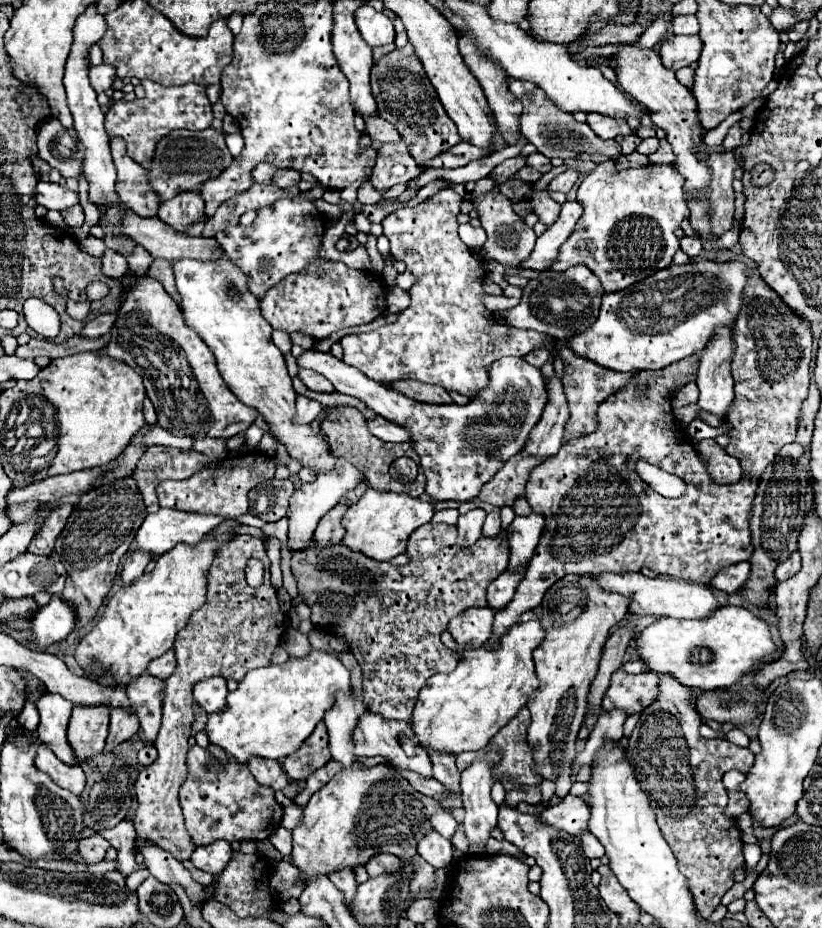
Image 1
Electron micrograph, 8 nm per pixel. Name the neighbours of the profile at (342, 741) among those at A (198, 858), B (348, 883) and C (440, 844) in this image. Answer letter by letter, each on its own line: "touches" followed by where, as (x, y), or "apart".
A: apart
B: touches (342, 870)
C: touches (419, 853)

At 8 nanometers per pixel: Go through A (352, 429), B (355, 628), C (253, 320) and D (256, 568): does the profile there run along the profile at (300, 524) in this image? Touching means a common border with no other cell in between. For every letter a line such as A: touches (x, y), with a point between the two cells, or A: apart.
A: touches (353, 464)
B: touches (303, 548)
C: touches (330, 470)
D: apart

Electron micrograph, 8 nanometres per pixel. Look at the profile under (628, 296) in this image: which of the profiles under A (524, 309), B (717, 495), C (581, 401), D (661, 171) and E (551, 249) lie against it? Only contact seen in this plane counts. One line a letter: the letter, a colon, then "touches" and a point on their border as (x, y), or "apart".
A: touches (591, 323)
B: touches (667, 365)
C: touches (595, 363)
D: touches (622, 288)
E: apart

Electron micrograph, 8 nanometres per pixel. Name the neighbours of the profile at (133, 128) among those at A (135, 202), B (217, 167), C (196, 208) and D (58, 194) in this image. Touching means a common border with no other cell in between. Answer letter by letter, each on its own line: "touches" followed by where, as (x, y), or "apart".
A: touches (127, 152)
B: touches (170, 133)
C: apart
D: apart

